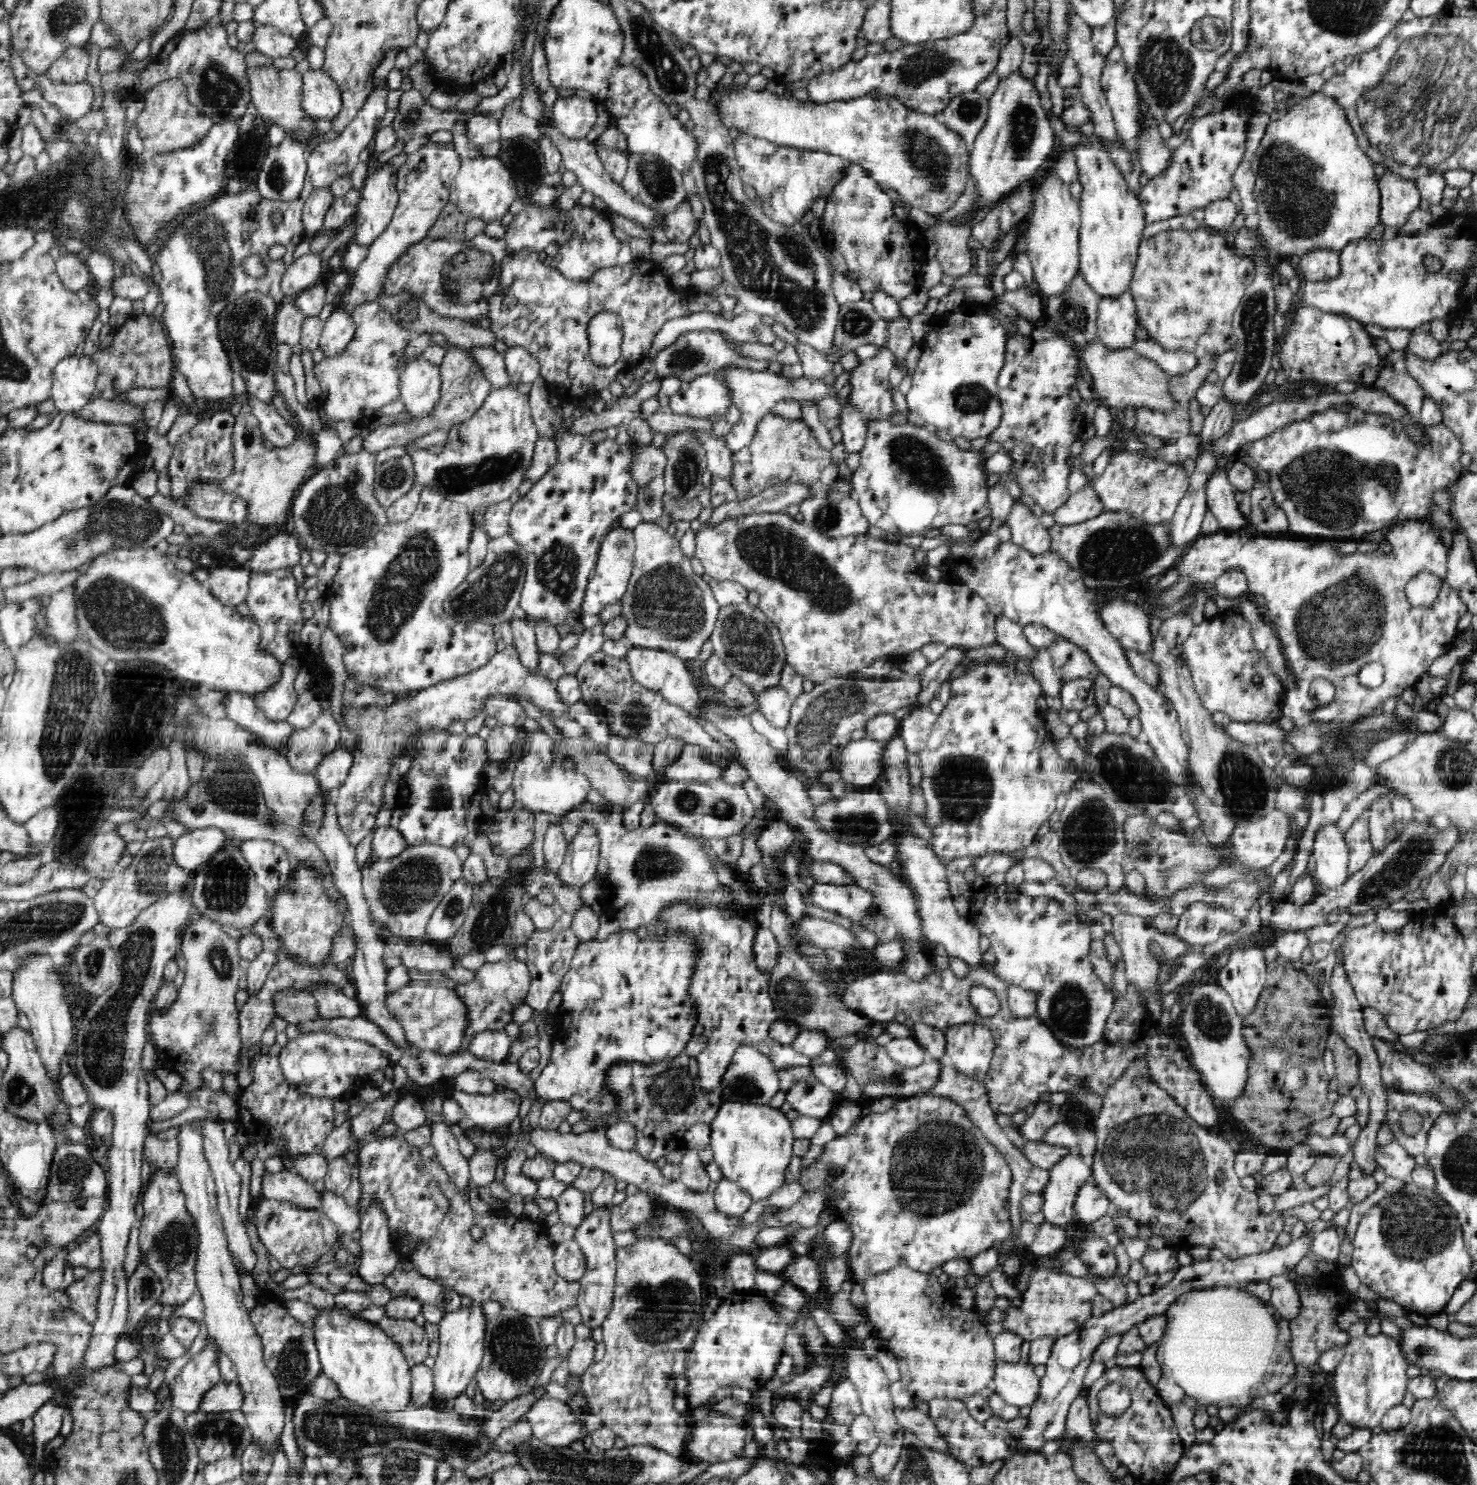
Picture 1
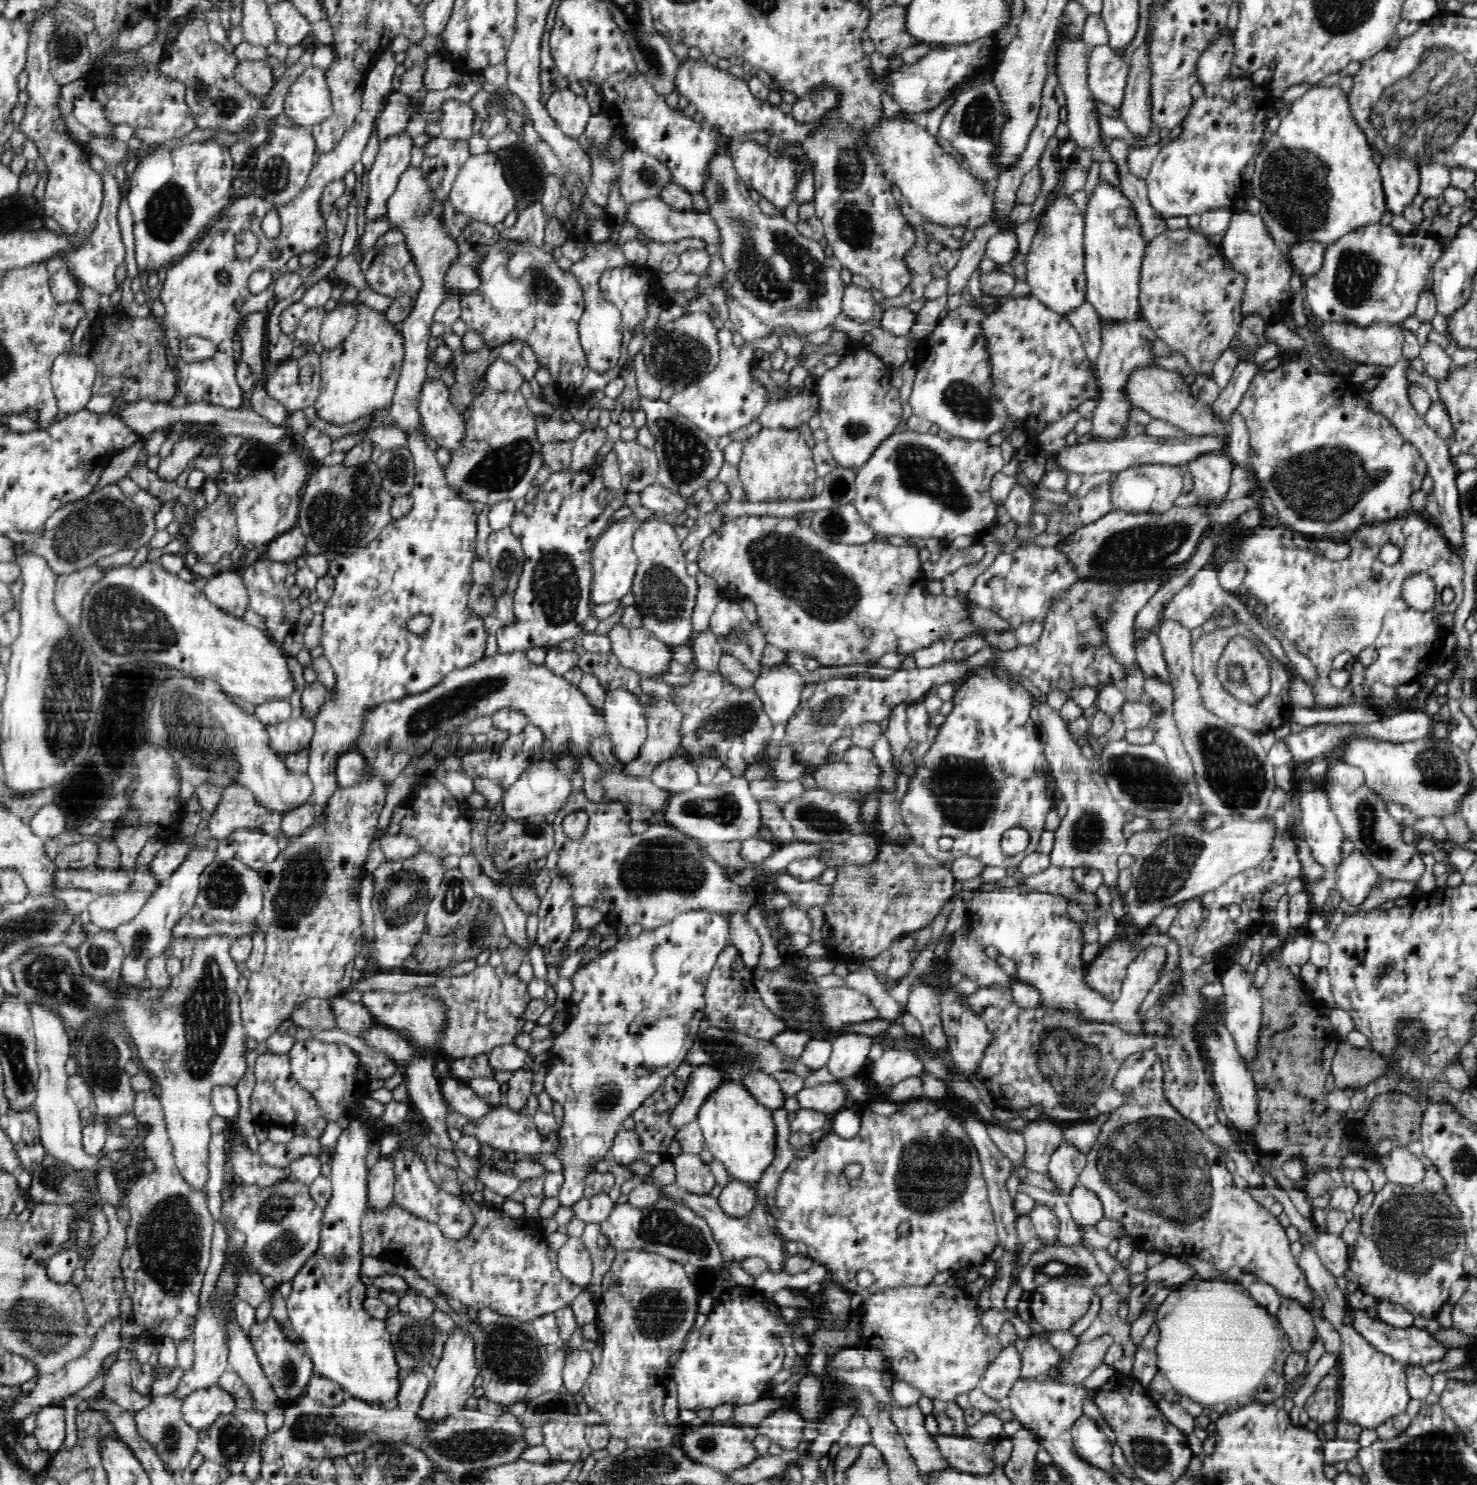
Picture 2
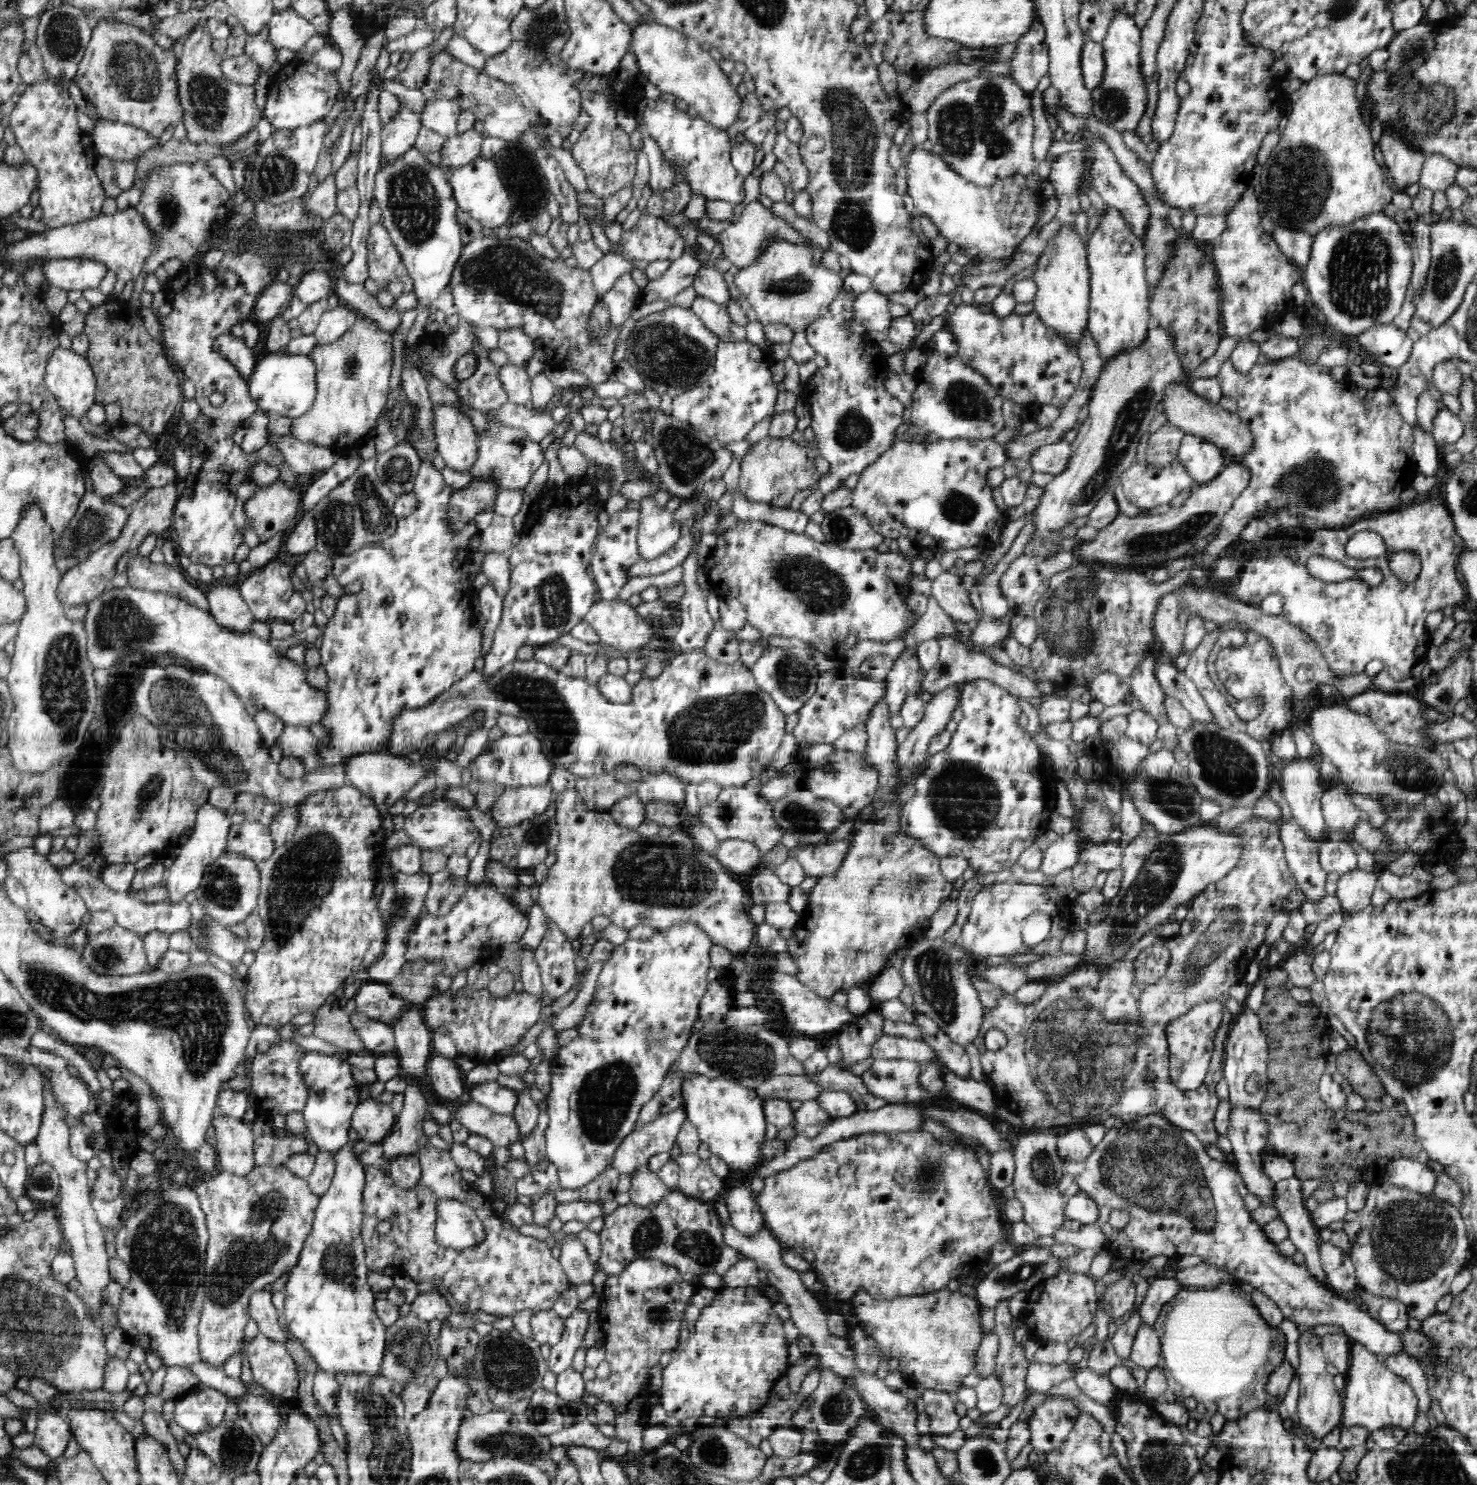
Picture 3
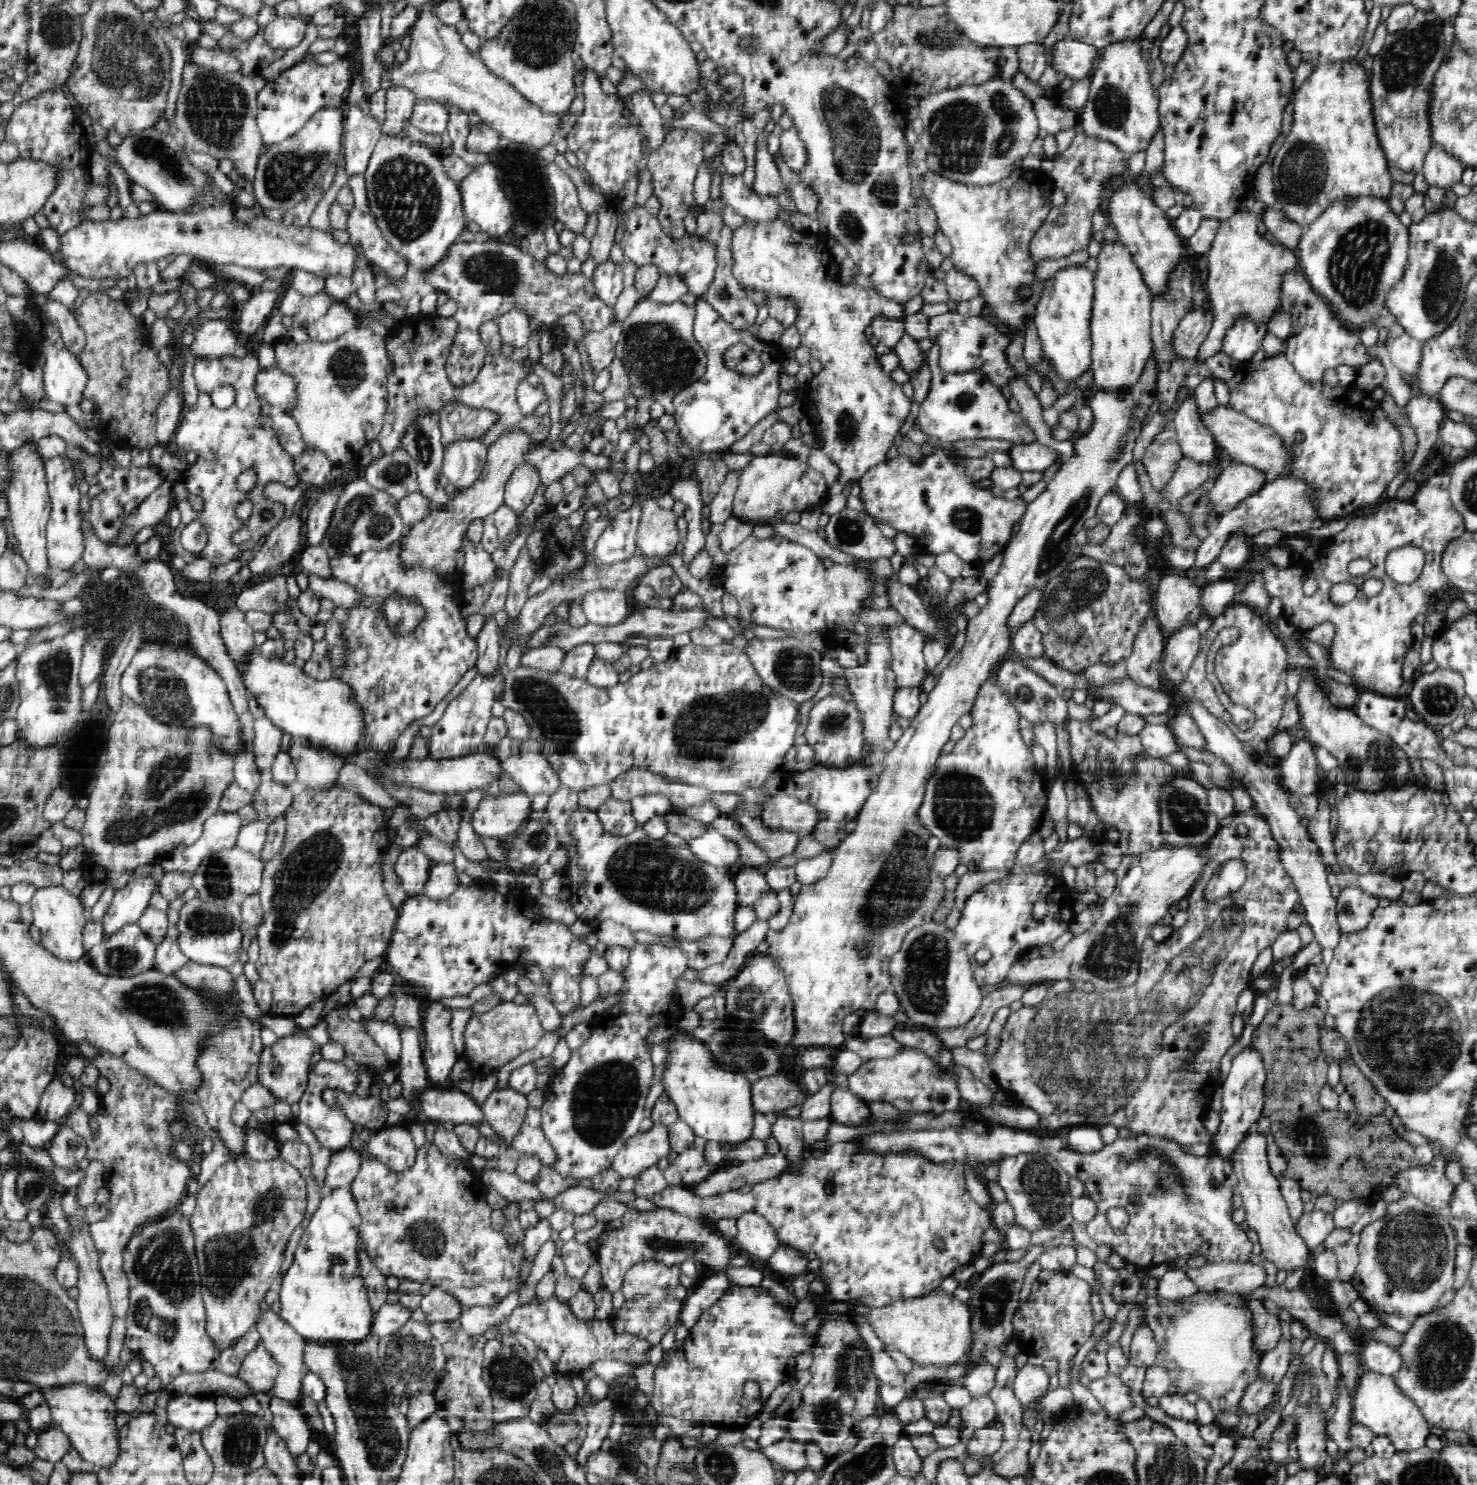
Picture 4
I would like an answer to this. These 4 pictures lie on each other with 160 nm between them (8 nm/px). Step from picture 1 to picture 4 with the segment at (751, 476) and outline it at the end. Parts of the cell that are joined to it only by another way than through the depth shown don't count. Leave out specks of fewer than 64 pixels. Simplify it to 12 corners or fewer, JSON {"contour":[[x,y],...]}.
{"contour":[[756,456],[739,472],[744,522],[822,509],[824,476],[797,457]]}

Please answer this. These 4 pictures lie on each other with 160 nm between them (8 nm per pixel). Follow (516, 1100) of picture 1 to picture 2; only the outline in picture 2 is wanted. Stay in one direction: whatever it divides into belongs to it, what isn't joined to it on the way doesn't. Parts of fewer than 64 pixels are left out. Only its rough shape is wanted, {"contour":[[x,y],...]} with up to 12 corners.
{"contour":[[450,1072],[440,1076],[442,1096],[468,1120],[496,1108]]}

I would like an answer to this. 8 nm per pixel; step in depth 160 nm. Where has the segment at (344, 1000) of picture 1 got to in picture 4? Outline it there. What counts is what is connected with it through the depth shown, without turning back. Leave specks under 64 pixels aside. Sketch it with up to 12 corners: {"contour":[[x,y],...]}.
{"contour":[[363,1019],[368,1034],[393,1063],[401,1056],[399,1026]]}

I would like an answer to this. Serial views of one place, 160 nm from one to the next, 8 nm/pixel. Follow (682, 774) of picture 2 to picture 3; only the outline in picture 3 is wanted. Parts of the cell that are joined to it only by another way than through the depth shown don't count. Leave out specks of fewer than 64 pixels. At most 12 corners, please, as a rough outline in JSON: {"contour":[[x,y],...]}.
{"contour":[[672,772],[646,773],[636,795],[650,802],[685,800],[686,781]]}

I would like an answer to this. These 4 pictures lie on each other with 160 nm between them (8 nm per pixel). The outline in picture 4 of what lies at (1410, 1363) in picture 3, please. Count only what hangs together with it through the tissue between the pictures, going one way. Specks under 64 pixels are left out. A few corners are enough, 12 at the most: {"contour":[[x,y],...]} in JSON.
{"contour":[[1363,1344],[1363,1366],[1386,1376],[1401,1367],[1396,1347]]}

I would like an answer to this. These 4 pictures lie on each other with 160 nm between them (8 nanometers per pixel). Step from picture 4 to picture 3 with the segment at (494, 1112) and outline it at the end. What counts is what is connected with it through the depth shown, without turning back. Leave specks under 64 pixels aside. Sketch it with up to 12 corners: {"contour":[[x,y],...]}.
{"contour":[[498,1081],[470,1087],[471,1100],[513,1116],[518,1091]]}

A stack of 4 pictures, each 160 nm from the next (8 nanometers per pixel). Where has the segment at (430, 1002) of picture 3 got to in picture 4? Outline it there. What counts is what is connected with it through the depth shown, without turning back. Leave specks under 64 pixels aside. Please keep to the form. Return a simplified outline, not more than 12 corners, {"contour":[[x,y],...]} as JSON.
{"contour":[[500,1002],[474,1014],[463,1058],[497,1074],[545,1032],[535,1006]]}

